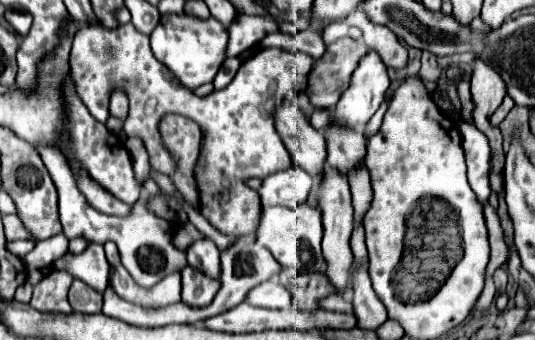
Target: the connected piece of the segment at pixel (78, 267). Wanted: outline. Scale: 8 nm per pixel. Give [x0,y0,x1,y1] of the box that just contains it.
[54,243,110,293]

